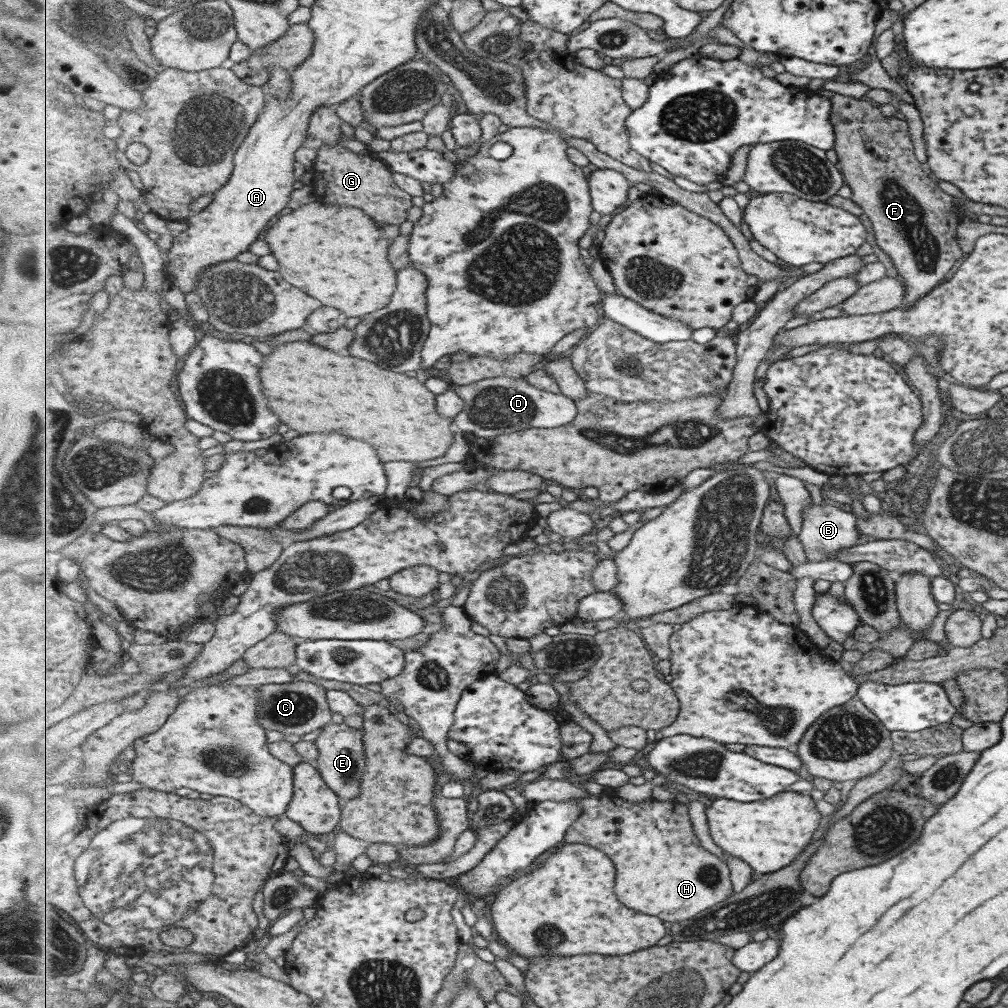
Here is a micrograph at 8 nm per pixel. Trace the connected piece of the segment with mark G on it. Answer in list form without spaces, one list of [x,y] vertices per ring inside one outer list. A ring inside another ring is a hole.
[[[341,142],[337,145],[321,144],[317,149],[313,170],[321,174],[321,180],[317,180],[319,191],[314,187],[314,182],[311,184],[317,200],[359,208],[375,222],[379,222],[379,226],[398,226],[408,220],[408,211],[413,207],[413,196],[393,182],[393,170],[378,156],[356,154],[344,148]]]

